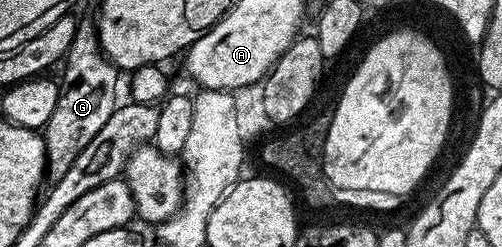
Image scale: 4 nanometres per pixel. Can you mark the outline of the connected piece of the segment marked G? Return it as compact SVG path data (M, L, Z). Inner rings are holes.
M78 21L75 40L65 54L63 67L65 71L59 74L59 104L55 104L55 112L51 112L51 120L43 128L45 139L45 160L47 174L50 179L56 180L75 164L79 152L95 140L99 128L111 120L117 110L117 77L119 71L113 62L103 53L97 39L97 28L92 21Z

